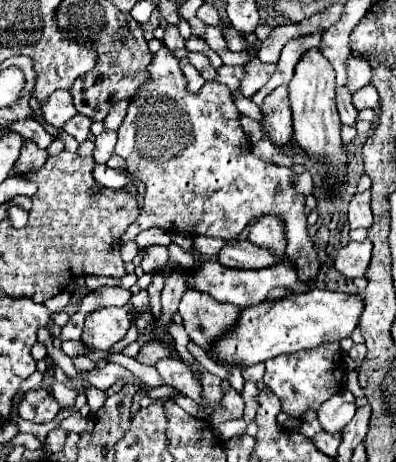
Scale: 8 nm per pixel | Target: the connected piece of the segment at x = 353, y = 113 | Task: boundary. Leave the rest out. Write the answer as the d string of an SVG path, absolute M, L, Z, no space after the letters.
M337 87L337 111L341 115L343 125L351 125L351 127L357 125L359 111L353 107L351 93L347 91L347 87Z

